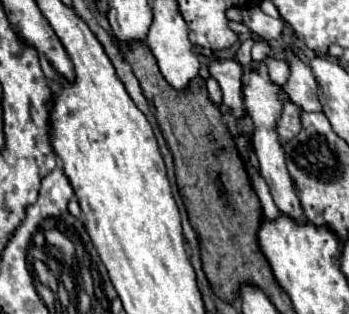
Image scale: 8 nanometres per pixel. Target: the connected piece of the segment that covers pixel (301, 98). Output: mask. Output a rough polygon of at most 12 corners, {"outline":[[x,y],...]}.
{"outline":[[283,50],[289,80],[283,90],[303,110],[319,112],[313,72],[293,50]]}

